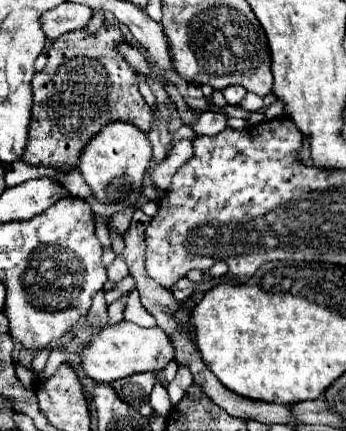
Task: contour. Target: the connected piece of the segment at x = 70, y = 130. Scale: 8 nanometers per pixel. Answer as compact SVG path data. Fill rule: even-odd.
M103 26L95 36L89 36L85 30L67 32L65 36L57 38L47 50L47 66L35 74L33 78L33 122L29 126L29 138L25 146L25 154L21 156L23 162L31 166L59 166L61 172L69 172L77 168L81 152L85 150L87 142L101 132L103 126L111 122L129 122L137 126L141 132L149 132L153 126L153 114L147 102L143 100L135 70L123 60L121 54L115 52L115 44L121 42L121 30L117 26Z

